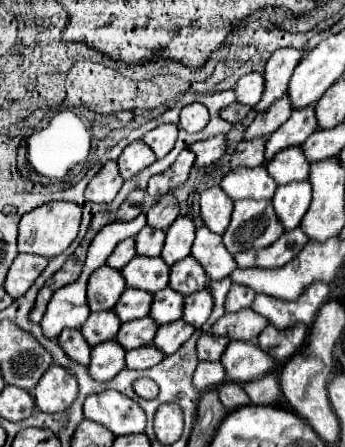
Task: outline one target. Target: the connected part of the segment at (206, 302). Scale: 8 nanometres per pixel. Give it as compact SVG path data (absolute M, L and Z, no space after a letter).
M204 288L200 292L194 292L190 296L186 296L186 302L184 302L184 320L194 324L196 328L200 328L208 318L210 318L210 312L212 312L212 306L214 306L214 298L212 298L212 292L210 288Z

